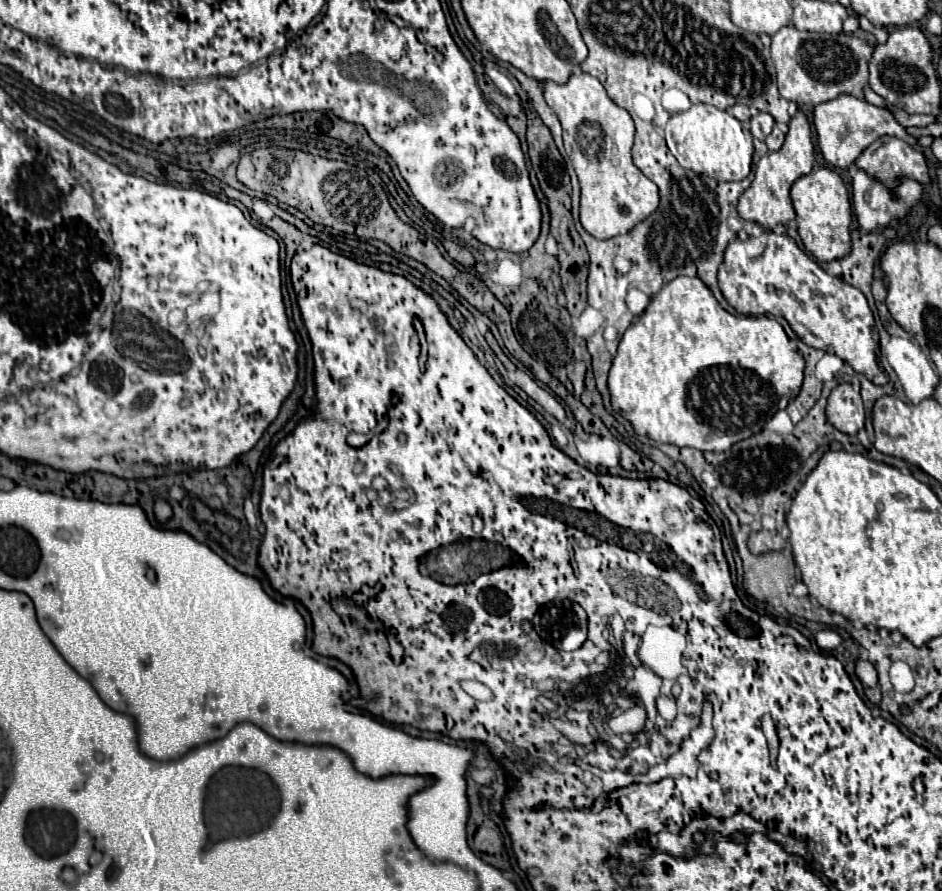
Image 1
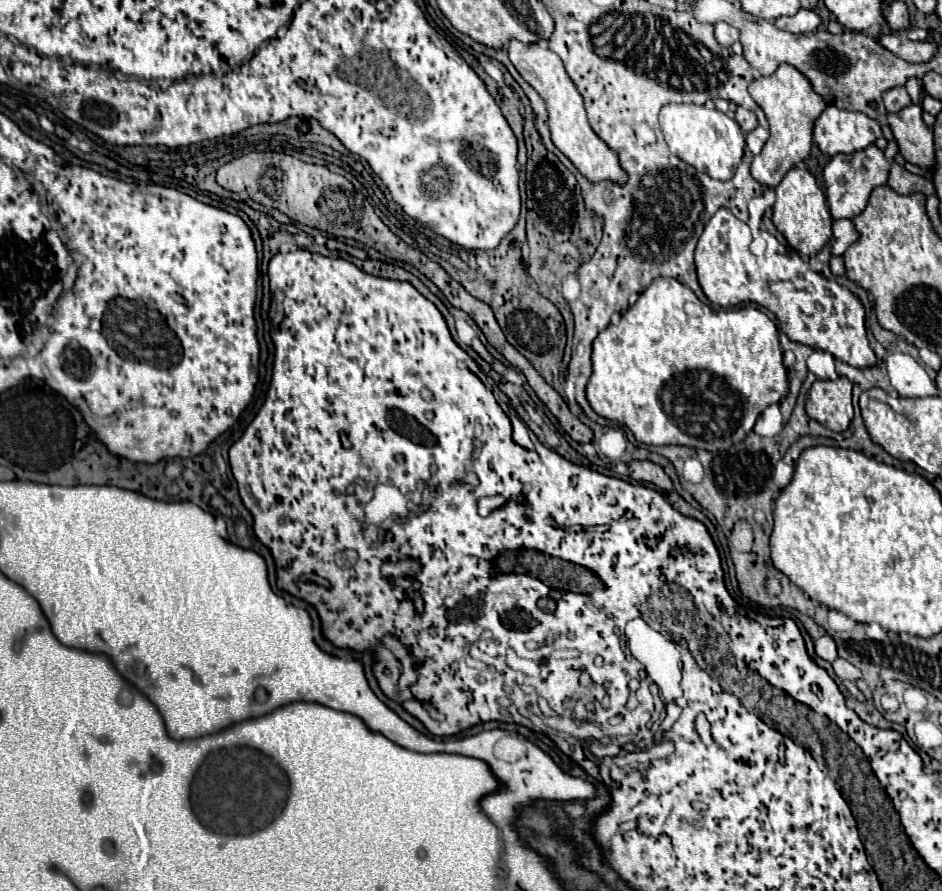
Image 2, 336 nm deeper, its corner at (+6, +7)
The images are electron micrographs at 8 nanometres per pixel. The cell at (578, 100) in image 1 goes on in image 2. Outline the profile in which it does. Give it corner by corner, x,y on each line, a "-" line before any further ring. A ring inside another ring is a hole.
540,39
534,44
524,44
518,40
512,40
508,44
508,56
514,68
520,72
520,76
542,96
548,108
548,124
552,132
552,142
554,146
570,158
570,162
590,180
590,182
600,182
600,180
612,180
622,184
626,180
624,170
618,164
616,152
612,152
590,128
586,110
584,110
584,100
580,92
576,90
574,82
564,70
562,60
549,49
548,43

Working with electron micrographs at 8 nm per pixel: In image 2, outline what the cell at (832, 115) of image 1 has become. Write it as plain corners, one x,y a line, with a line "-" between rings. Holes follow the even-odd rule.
828,106
814,124
814,142
822,154
852,154
864,150
882,136
878,120
868,118
862,112
840,110

